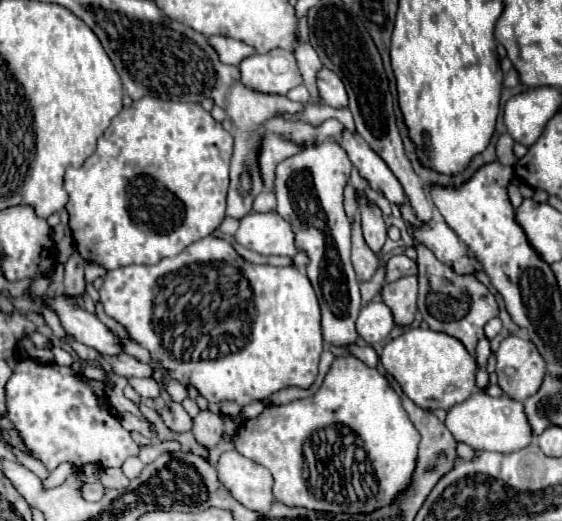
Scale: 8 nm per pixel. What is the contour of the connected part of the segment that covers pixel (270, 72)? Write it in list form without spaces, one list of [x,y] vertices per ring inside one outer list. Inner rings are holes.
[[[273,49],[269,53],[257,53],[241,61],[241,81],[263,93],[287,95],[293,87],[303,83],[295,55],[287,49]]]

